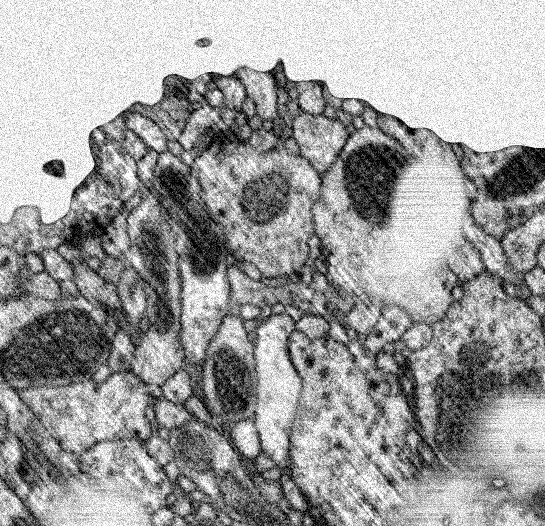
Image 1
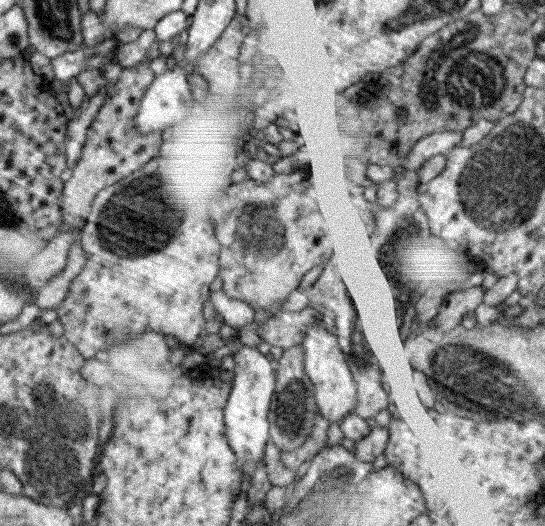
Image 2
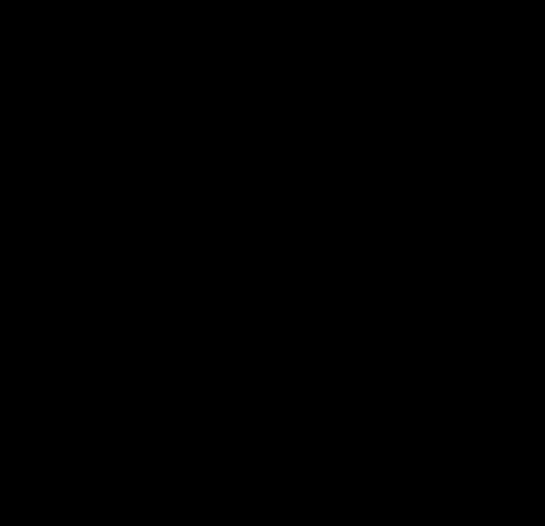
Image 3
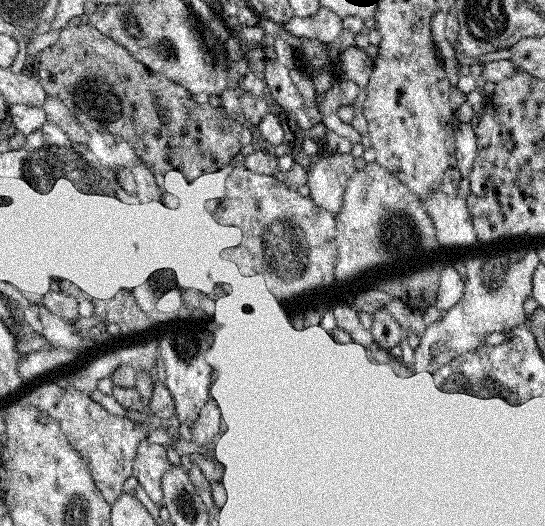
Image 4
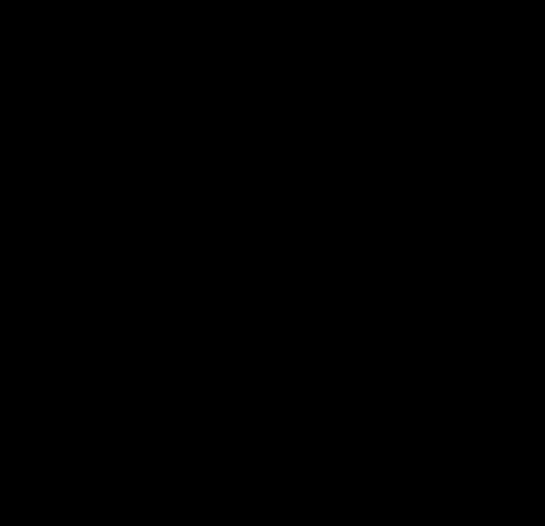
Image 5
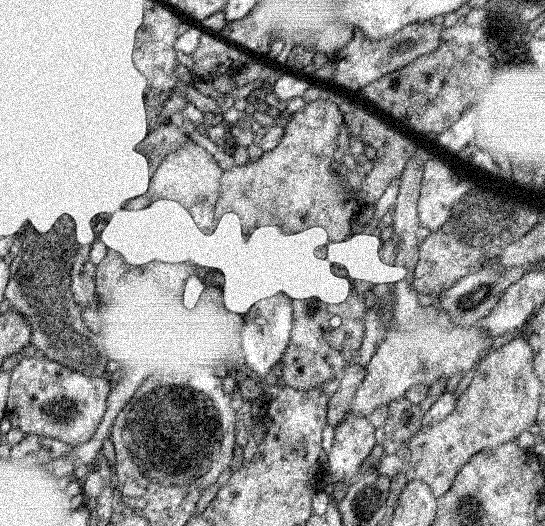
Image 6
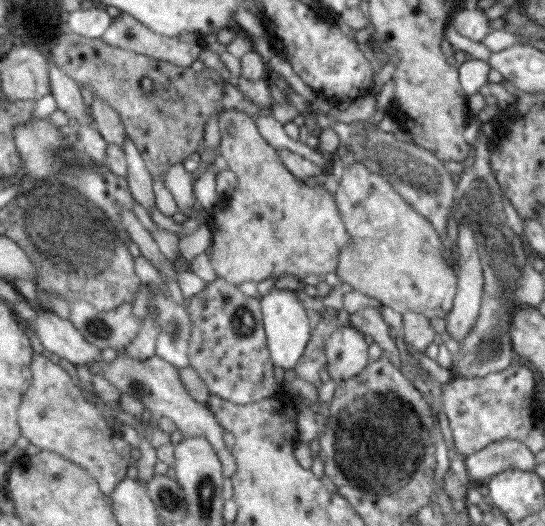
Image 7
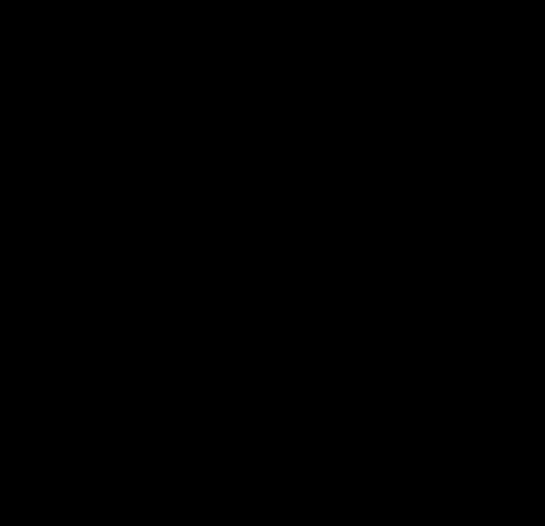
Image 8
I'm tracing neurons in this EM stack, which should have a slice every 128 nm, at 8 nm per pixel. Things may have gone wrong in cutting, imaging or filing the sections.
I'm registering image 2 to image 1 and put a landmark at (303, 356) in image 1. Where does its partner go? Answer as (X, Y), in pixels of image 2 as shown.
(222, 391)

